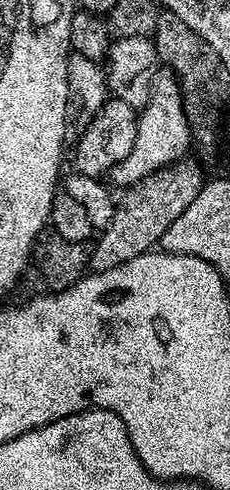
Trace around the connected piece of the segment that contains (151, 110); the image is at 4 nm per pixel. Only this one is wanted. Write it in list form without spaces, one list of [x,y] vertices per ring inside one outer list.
[[[159,73],[155,77],[150,92],[150,100],[141,107],[136,119],[135,140],[131,151],[117,162],[114,169],[108,174],[108,178],[111,178],[118,188],[131,187],[154,171],[179,161],[187,153],[185,150],[190,146],[192,129],[188,120],[184,120],[182,117],[181,110],[178,110],[176,84],[169,73]]]

